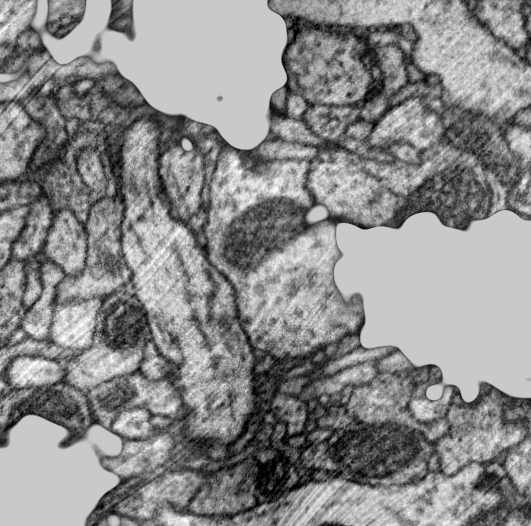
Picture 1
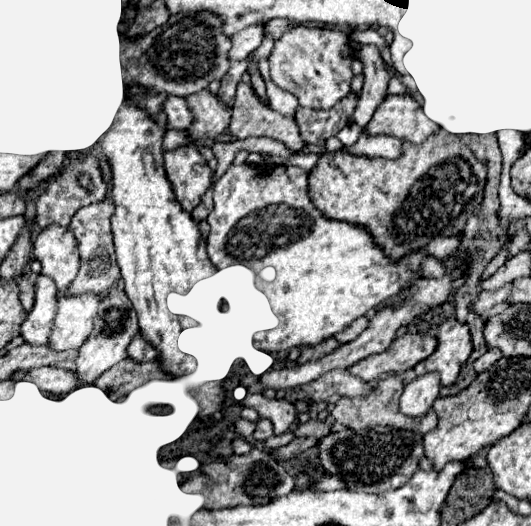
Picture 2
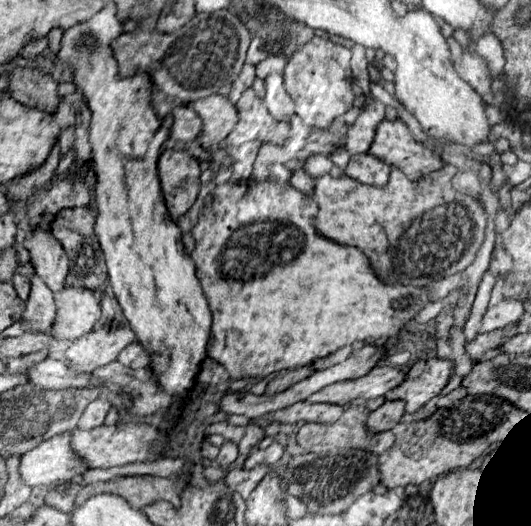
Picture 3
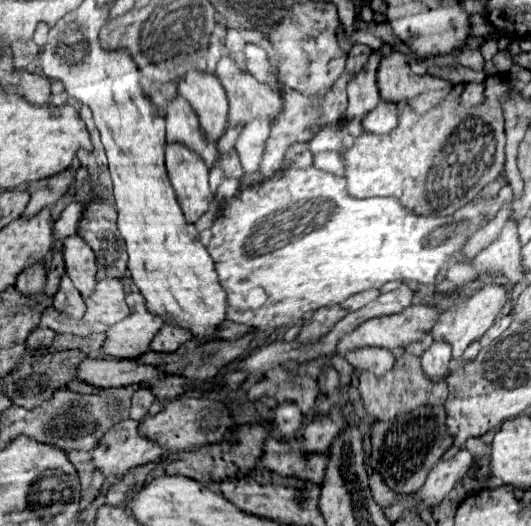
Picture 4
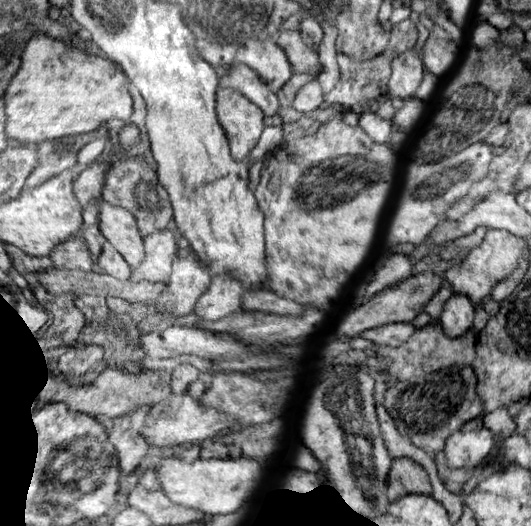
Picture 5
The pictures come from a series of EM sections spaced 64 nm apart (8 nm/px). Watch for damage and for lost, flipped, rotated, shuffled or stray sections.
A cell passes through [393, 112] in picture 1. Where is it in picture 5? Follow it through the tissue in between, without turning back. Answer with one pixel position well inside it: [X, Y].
[442, 55]

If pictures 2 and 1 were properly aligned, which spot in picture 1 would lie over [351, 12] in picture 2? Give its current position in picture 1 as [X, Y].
[372, 15]

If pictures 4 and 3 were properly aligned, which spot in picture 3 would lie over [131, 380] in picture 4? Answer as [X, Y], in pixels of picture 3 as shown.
[93, 387]

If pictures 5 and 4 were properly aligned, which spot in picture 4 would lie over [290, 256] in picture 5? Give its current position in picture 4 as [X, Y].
[241, 287]

